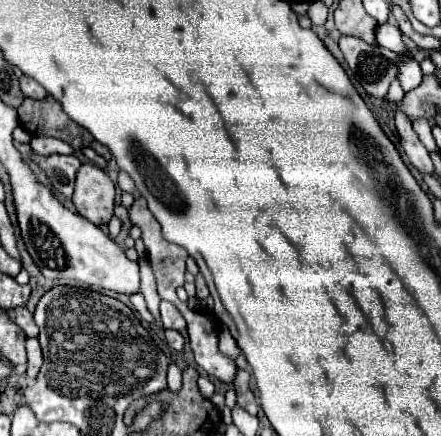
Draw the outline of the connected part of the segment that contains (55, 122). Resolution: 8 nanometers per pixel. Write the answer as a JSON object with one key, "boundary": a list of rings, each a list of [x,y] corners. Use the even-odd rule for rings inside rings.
{"boundary":[[[46,96],[44,100],[24,98],[22,106],[18,108],[20,124],[34,136],[54,136],[64,142],[68,142],[74,150],[80,148],[94,148],[102,158],[110,160],[112,154],[106,146],[102,146],[98,140],[94,140],[82,126],[66,118],[66,112],[62,110],[60,102],[56,102],[52,96]]]}

